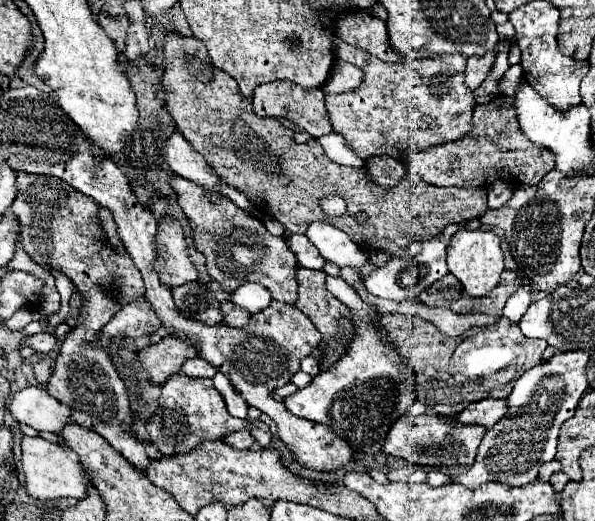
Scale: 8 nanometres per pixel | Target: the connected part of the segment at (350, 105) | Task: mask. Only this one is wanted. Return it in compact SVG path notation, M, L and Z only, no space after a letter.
M334 35L332 53L338 59L350 61L365 72L365 78L358 89L348 93L326 95L326 107L330 113L330 121L336 133L340 133L350 149L360 157L368 159L372 155L390 155L402 163L410 163L414 155L432 145L440 145L452 139L462 137L470 129L470 115L476 105L472 91L466 91L464 85L464 55L436 55L432 59L414 59L404 63L384 63L378 57L344 43Z

